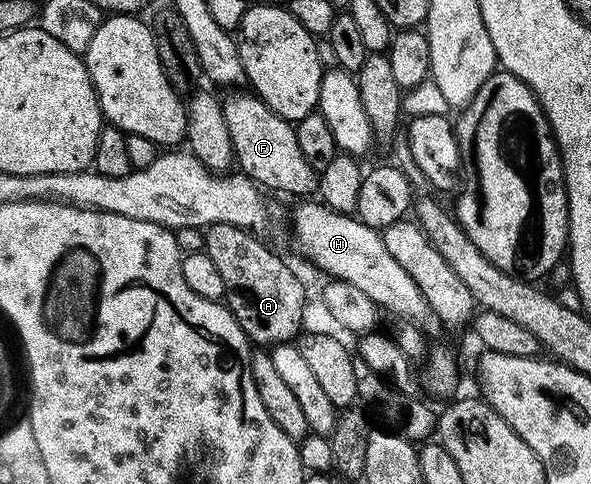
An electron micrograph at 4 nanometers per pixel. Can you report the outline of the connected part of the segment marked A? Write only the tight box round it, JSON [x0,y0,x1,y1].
[204,222,305,348]

